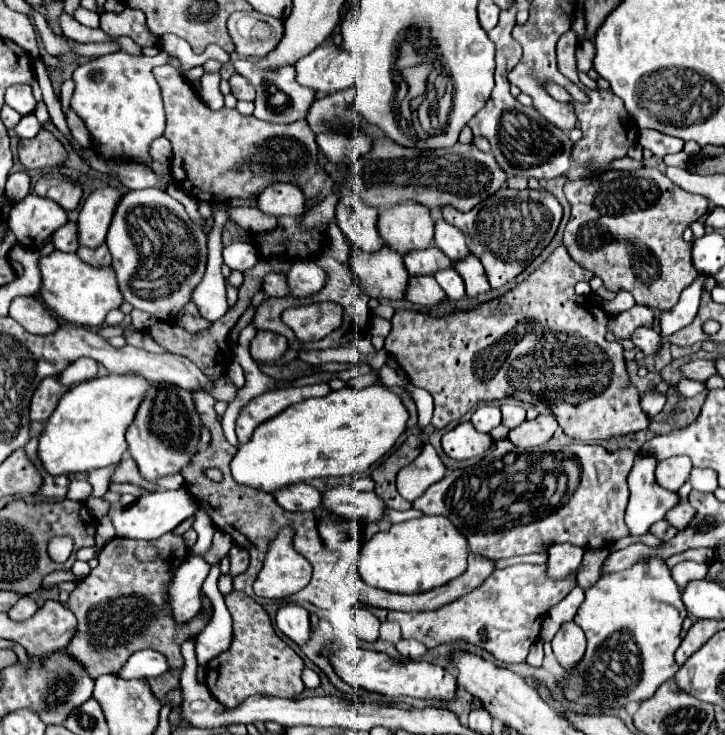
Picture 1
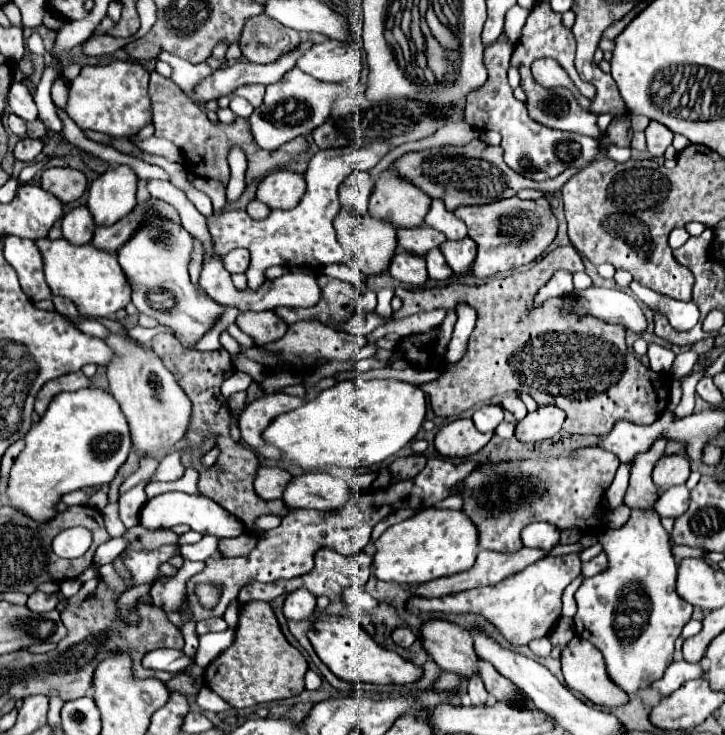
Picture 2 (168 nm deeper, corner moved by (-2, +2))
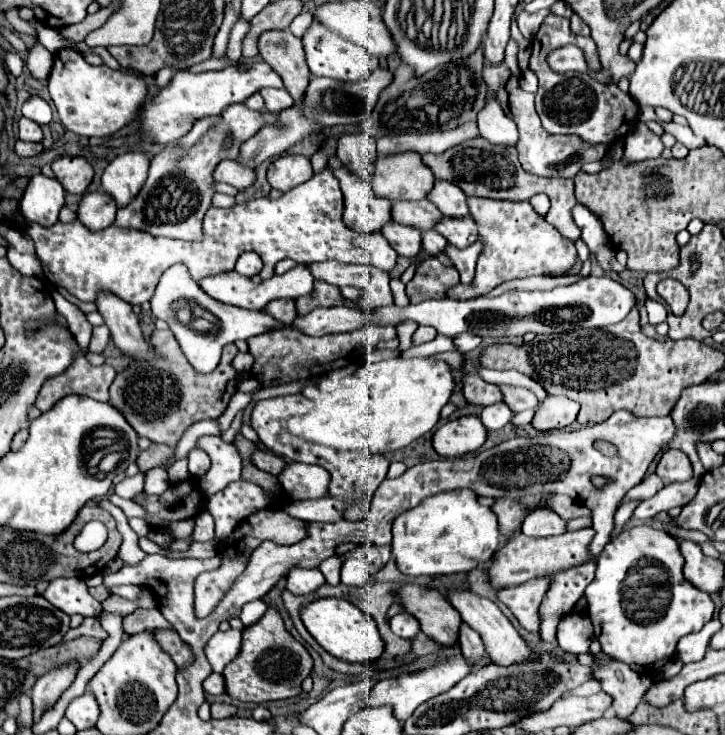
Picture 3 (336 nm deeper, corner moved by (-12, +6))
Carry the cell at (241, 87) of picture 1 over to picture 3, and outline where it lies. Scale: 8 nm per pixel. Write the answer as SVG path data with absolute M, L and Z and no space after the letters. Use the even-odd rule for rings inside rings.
M264 88L264 90L260 90L260 94L266 100L266 110L270 110L270 112L280 112L294 104L292 96L284 88Z

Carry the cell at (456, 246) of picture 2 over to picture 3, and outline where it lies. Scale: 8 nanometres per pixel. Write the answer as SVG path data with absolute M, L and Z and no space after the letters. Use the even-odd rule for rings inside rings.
M442 218L442 222L436 226L436 230L456 248L464 250L472 246L472 242L480 240L480 234L476 230L476 222L472 218Z

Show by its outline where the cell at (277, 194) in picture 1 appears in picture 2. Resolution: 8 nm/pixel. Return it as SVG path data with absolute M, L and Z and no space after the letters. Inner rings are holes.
M282 168L270 172L260 180L256 198L270 208L288 210L298 202L298 198L302 198L302 190L306 190L304 176Z

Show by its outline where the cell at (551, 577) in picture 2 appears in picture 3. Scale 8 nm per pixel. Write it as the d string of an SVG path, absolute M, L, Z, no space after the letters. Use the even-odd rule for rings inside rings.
M534 578L532 582L524 582L520 586L500 588L496 592L498 600L506 604L520 626L528 632L540 632L540 602L548 592L552 578Z

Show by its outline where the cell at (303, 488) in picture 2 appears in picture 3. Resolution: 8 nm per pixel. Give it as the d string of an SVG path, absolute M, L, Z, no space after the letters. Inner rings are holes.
M290 462L278 480L290 500L316 500L328 496L330 474L320 466Z

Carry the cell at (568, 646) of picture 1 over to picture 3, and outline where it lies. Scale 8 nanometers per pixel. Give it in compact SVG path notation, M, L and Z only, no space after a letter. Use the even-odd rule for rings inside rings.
M594 640L590 644L590 656L594 658L592 678L600 684L602 692L612 696L612 708L618 718L628 718L634 708L644 700L648 686L652 686L652 678L634 672L620 660L598 658L602 654L600 644Z

